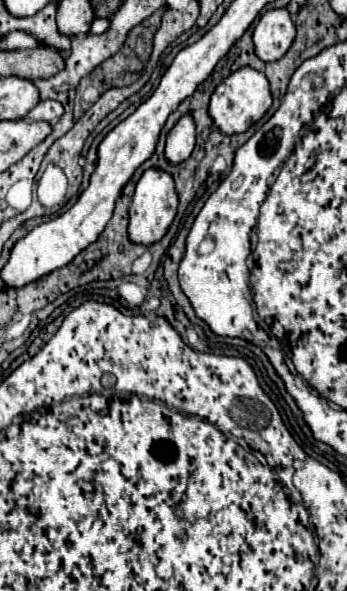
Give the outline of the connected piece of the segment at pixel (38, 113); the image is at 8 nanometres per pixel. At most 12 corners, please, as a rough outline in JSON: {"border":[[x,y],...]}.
{"border":[[40,101],[28,121],[56,121],[64,113],[58,101]]}

